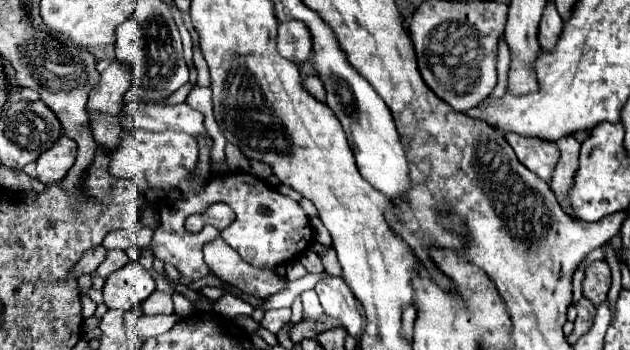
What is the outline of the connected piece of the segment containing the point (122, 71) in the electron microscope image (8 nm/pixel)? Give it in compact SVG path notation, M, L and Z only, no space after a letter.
M114 60L108 70L102 72L102 80L94 92L90 92L88 98L88 114L98 112L98 114L114 114L118 116L122 112L122 96L130 88L132 76L130 76L130 66Z

